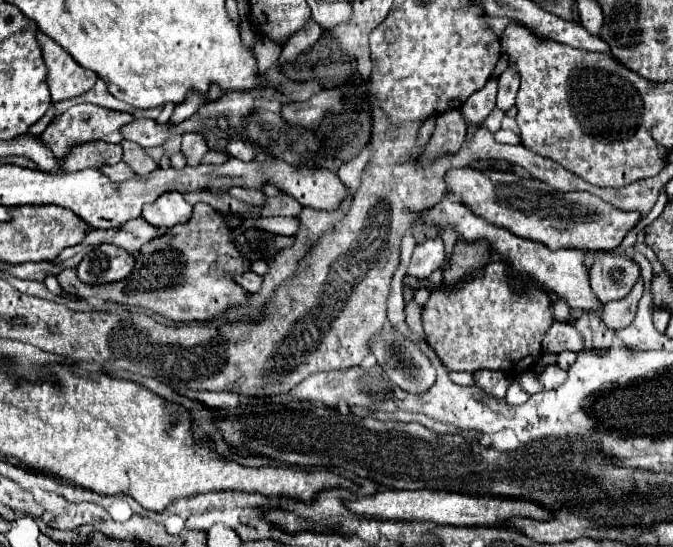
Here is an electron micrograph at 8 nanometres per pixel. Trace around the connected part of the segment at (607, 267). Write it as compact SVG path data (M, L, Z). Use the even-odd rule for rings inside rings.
M602 253L590 269L590 285L602 303L610 303L626 297L638 275L640 267L628 255L614 257L610 253Z

